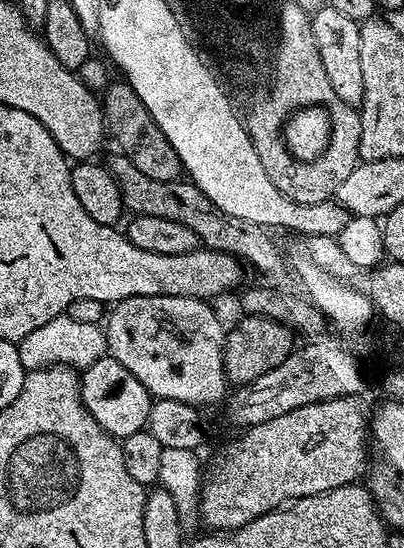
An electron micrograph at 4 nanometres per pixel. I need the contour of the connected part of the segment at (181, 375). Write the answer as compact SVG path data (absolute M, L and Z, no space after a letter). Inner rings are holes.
M129 297L117 302L104 321L109 356L124 363L144 383L151 398L180 399L180 403L199 407L216 404L228 386L224 363L227 330L210 305L200 297Z

